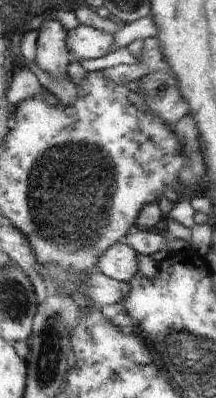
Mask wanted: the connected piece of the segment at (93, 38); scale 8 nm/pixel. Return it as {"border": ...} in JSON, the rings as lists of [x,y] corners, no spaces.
{"border":[[[81,24],[76,29],[67,30],[65,41],[73,56],[92,60],[113,51],[114,33]]]}

